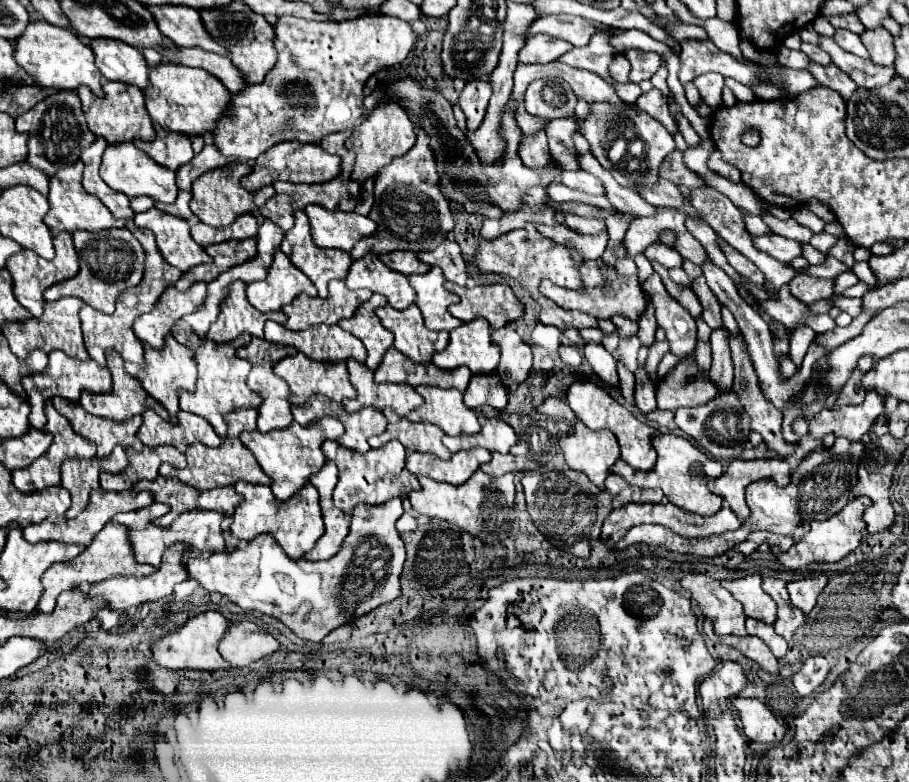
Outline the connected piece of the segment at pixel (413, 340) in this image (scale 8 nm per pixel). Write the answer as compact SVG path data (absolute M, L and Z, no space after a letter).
M384 305L378 307L376 315L380 317L382 325L396 335L394 347L416 363L430 363L432 355L444 351L448 345L450 335L446 331L426 329L422 313L416 305L410 305L404 311Z

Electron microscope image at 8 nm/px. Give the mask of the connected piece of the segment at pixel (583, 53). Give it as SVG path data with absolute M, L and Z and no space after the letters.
M596 33L586 47L568 51L568 53L562 55L560 61L570 65L570 67L588 69L588 71L600 75L604 81L612 83L610 73L608 73L608 65L614 59L610 39L612 39L612 35L608 35L608 33Z

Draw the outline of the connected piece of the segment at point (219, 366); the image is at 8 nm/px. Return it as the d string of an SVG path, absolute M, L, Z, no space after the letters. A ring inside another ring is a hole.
M182 319L174 325L171 331L172 336L181 344L188 346L194 353L194 361L197 367L196 388L192 393L182 391L180 395L180 409L190 411L196 415L202 415L214 431L224 439L226 435L226 423L224 415L240 409L240 407L254 407L258 409L262 403L262 397L258 397L252 389L246 385L246 375L251 371L252 365L236 355L236 347L230 348L229 342L218 343L208 338L200 338ZM180 330L185 330L187 337L179 334Z

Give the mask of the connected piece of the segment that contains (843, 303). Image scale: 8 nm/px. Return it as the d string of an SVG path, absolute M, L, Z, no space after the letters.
M840 297L840 299L836 299L836 307L840 307L842 311L846 311L852 317L858 317L862 313L862 299L846 299L846 297Z

